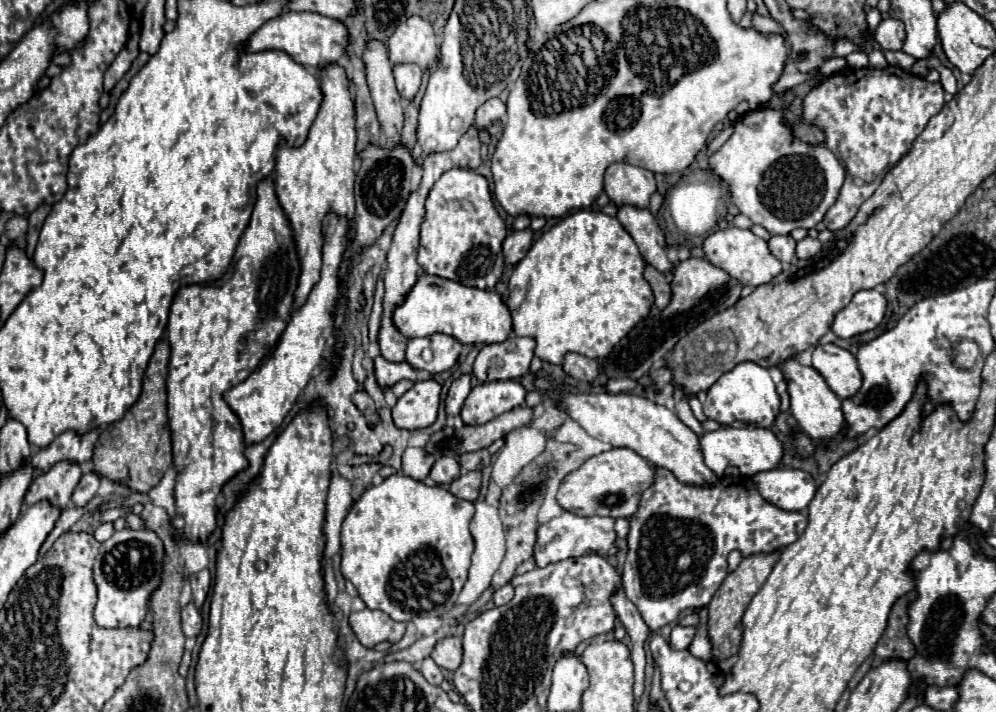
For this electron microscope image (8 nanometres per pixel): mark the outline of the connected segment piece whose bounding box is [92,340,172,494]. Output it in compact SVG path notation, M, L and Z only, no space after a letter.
M164 340L158 342L150 364L146 368L144 386L138 402L124 414L122 420L114 422L110 428L118 428L120 438L112 440L108 432L100 434L100 442L94 448L92 464L94 472L100 478L108 478L114 484L122 484L130 490L148 494L150 488L158 486L164 472L172 466L172 446L170 446L170 428L166 416L166 372L168 372L170 348Z

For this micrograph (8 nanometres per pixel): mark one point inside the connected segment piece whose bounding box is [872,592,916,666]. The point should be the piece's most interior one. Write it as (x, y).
(894, 643)

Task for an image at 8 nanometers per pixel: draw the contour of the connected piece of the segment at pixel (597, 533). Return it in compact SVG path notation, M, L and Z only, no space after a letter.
M562 512L560 516L552 518L550 522L542 524L536 532L536 546L534 546L534 560L538 568L544 568L548 564L566 560L566 558L578 558L586 554L600 554L604 558L612 558L620 552L616 544L616 532L614 532L614 520L604 516L576 516L572 512Z

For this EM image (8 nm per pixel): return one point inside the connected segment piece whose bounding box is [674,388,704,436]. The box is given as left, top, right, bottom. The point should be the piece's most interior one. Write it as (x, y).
(683, 410)

